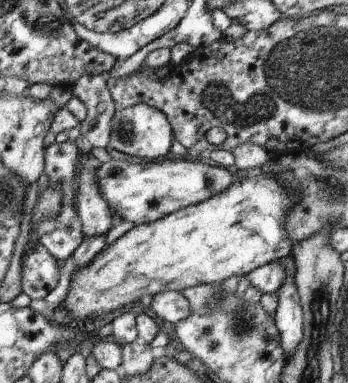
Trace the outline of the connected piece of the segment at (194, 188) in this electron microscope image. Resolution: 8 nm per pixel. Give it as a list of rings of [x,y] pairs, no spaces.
[[[195,156],[146,164],[111,159],[103,163],[97,172],[100,191],[109,207],[121,215],[122,221],[132,221],[136,226],[151,224],[172,212],[198,205],[229,189],[237,180],[237,175],[233,175],[227,167]]]

